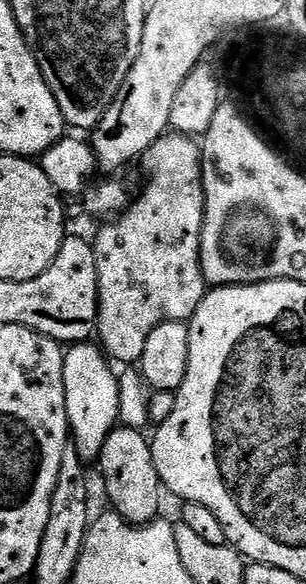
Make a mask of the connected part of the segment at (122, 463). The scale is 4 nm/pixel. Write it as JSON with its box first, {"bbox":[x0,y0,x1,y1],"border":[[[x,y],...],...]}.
{"bbox":[101,425,164,525],"border":[[[124,425],[115,428],[104,440],[101,464],[102,478],[106,481],[106,494],[114,505],[111,506],[113,513],[119,514],[125,522],[133,522],[135,525],[145,525],[159,517],[158,505],[162,502],[164,487],[156,472],[151,439],[143,431]]]}

